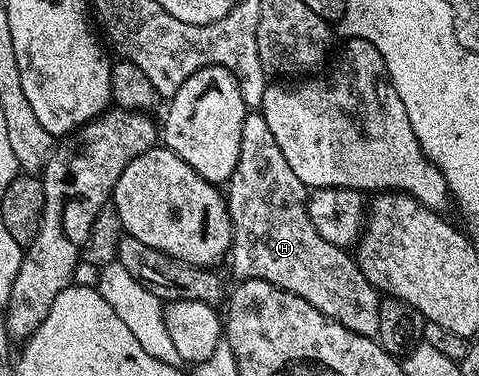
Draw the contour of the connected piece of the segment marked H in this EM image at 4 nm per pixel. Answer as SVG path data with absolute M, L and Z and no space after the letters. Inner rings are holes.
M249 111L242 123L242 147L238 151L238 167L234 167L232 177L226 183L226 200L228 214L232 224L232 247L230 262L240 281L262 279L266 283L274 283L274 287L288 289L294 295L306 299L322 315L338 322L342 327L354 331L363 337L376 337L380 326L378 311L382 300L381 294L357 269L351 252L338 248L334 243L326 243L322 235L318 235L314 223L310 223L308 214L309 190L294 175L290 163L282 156L282 150L270 132L266 119L258 111Z

